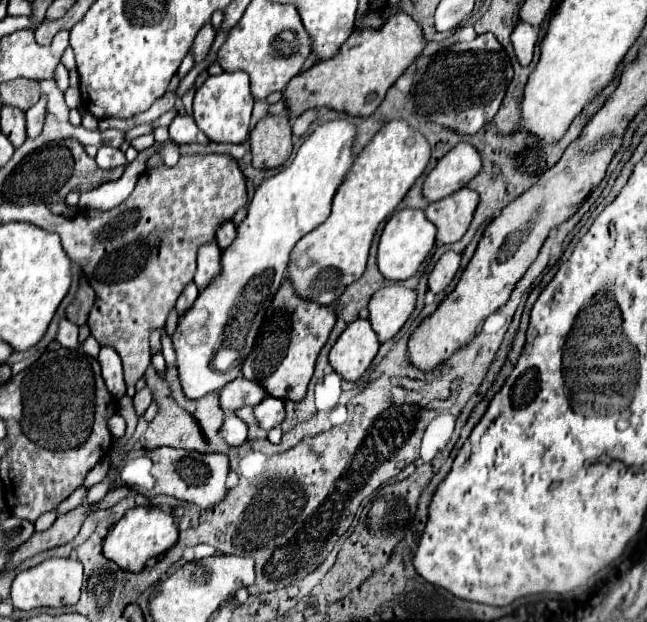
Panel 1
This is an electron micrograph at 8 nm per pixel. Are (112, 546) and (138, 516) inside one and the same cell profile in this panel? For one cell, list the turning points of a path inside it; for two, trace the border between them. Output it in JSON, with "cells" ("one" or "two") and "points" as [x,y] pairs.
{"cells":"one","points":[[126,534]]}

